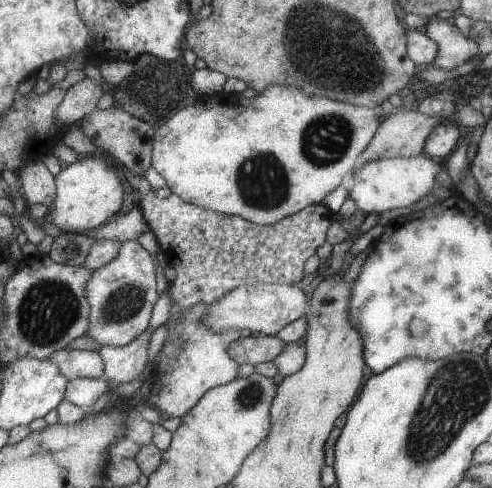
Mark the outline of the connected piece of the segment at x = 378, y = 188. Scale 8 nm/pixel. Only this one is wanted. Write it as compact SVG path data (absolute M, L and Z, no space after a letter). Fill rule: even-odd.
M422 155L368 161L349 175L351 181L349 197L356 203L358 210L366 215L370 212L380 214L390 208L410 206L430 192L432 184L436 184L434 176L438 170L440 166L436 162Z

